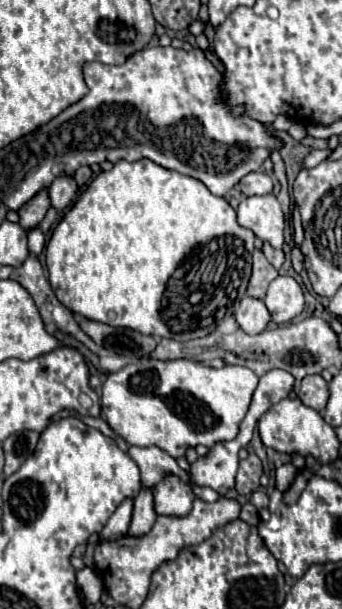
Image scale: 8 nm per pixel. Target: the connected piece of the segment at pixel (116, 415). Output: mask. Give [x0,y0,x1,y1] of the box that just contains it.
[100,359,256,459]

